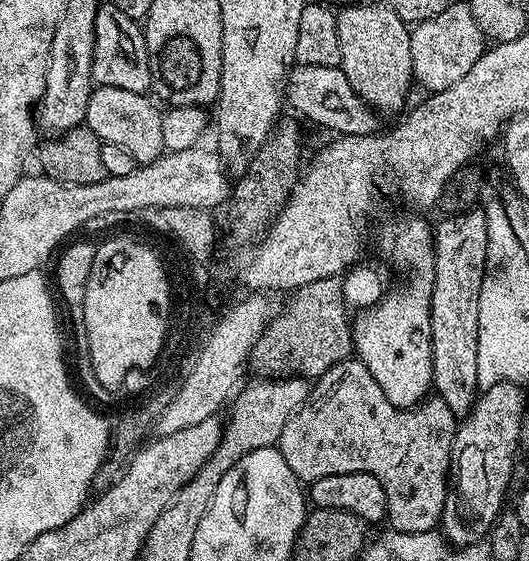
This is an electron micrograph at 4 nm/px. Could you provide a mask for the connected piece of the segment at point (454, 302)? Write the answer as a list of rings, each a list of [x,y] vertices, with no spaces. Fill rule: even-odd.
[[[470,210],[468,212],[454,212],[446,215],[445,220],[441,220],[435,224],[433,234],[433,293],[431,294],[431,338],[433,339],[433,388],[436,395],[443,402],[447,402],[447,406],[451,406],[454,416],[464,418],[473,408],[473,403],[479,395],[479,387],[477,378],[478,371],[478,349],[479,349],[479,298],[480,286],[484,280],[486,272],[486,256],[487,256],[487,222],[485,215],[481,210]]]

